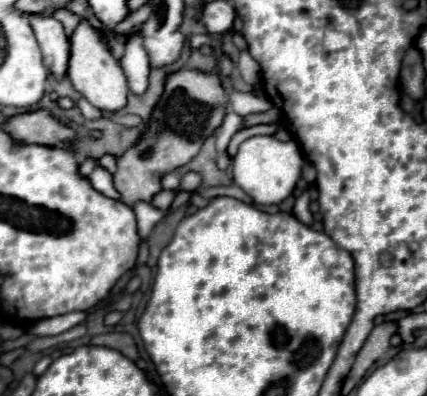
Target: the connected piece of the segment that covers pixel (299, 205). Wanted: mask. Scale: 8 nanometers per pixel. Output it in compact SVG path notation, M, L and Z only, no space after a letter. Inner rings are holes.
M304 191L304 193L296 199L296 203L294 203L294 215L296 215L302 223L312 225L312 213L310 213L310 209L308 209L308 203L310 203L310 195L308 195L308 191Z

